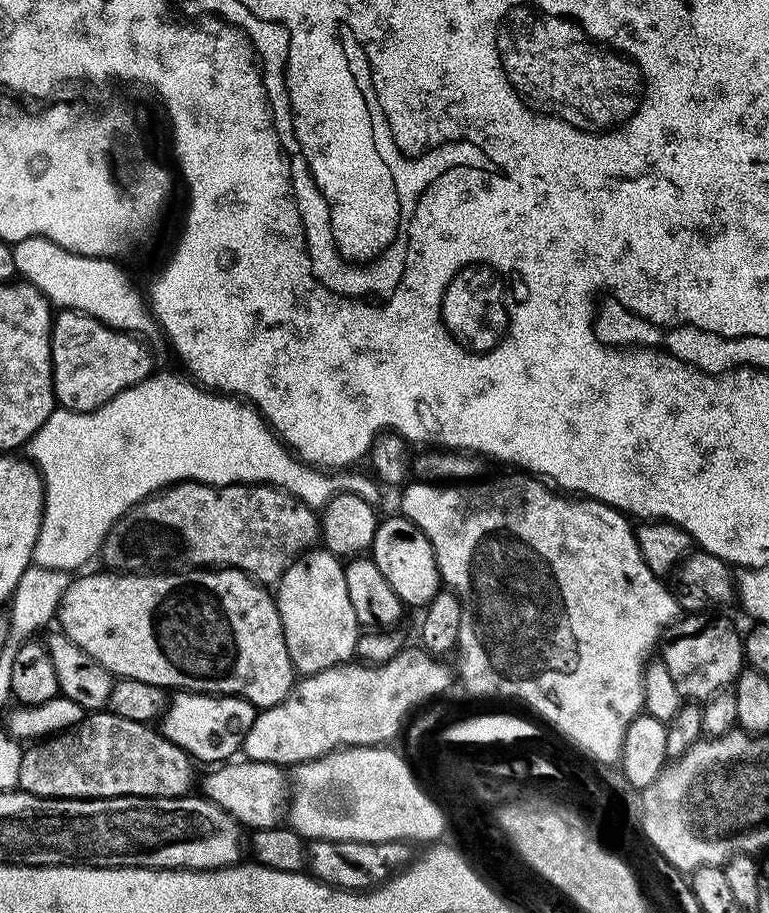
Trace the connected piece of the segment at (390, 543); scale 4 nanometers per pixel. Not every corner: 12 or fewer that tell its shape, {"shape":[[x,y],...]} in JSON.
{"shape":[[402,515],[377,523],[370,558],[405,606],[442,590],[426,534]]}

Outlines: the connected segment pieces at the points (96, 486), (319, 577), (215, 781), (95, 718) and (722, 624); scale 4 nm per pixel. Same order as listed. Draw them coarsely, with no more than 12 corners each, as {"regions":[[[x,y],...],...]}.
{"regions":[[[159,372],[28,441],[36,566],[75,573],[184,480],[375,497],[251,404]],[[309,551],[274,592],[299,675],[356,656],[341,557]],[[224,762],[203,795],[245,829],[274,828],[290,780],[279,764]],[[93,711],[22,753],[51,800],[187,795],[197,765],[155,727]],[[684,614],[662,659],[678,694],[705,702],[746,668],[728,616]]]}

